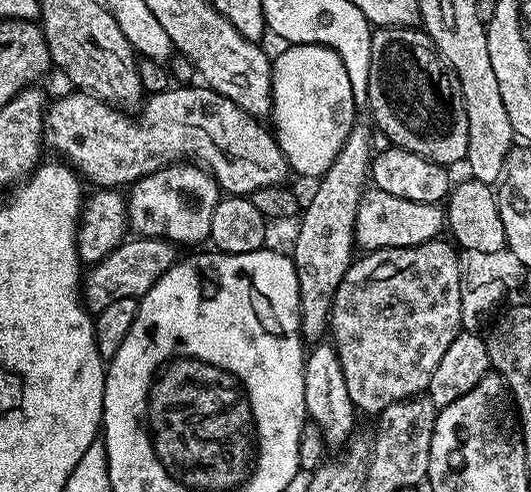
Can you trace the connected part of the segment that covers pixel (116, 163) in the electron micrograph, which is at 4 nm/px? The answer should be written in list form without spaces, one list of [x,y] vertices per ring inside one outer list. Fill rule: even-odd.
[[[169,86],[162,92],[154,92],[145,98],[139,108],[140,120],[135,123],[131,114],[119,107],[111,107],[98,97],[84,91],[69,90],[69,95],[47,104],[44,112],[44,138],[57,151],[61,160],[67,161],[85,180],[96,183],[100,189],[120,189],[131,185],[142,176],[157,170],[161,165],[173,163],[195,163],[211,175],[220,186],[221,192],[229,196],[255,196],[258,191],[276,189],[290,176],[290,168],[282,149],[276,143],[276,136],[255,115],[246,113],[234,101],[222,97],[222,93],[211,91],[208,87],[175,87]]]

